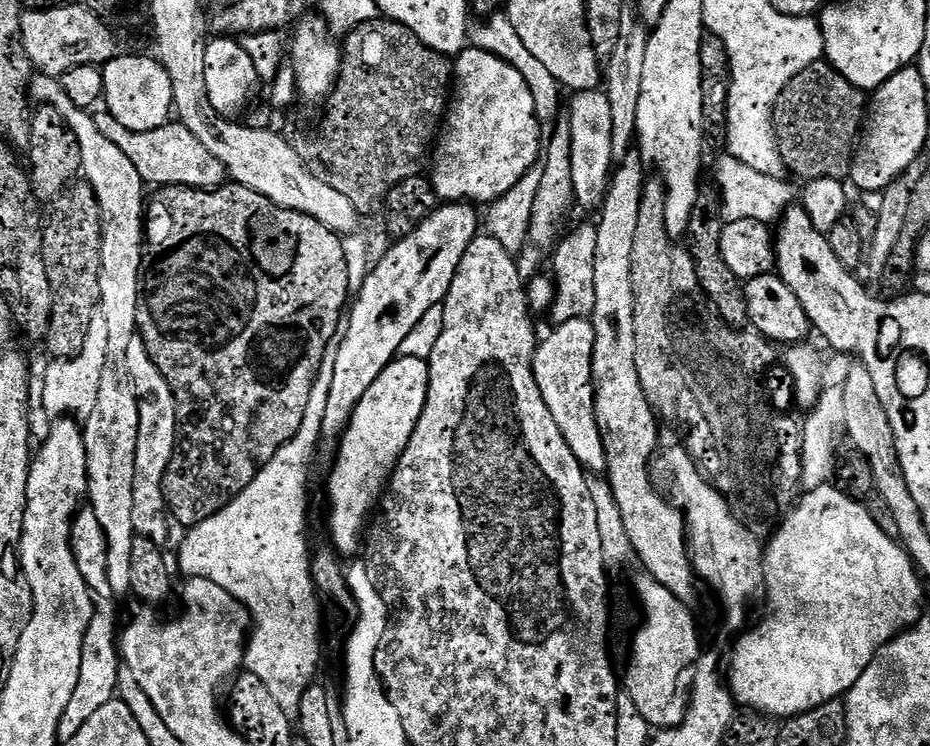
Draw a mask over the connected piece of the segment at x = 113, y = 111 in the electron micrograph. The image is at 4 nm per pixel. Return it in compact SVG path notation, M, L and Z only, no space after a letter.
M121 54L102 68L104 73L102 100L106 105L106 111L114 118L118 118L118 122L122 122L122 126L126 126L126 130L131 132L158 130L163 124L169 123L174 112L170 74L166 74L159 60L148 56Z

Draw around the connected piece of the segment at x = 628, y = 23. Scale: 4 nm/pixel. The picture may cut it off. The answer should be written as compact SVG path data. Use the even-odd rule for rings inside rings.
M626 6L622 10L622 31L618 34L618 46L606 61L606 75L602 84L610 98L610 114L614 125L612 158L619 162L633 151L638 126L638 101L642 95L642 74L646 63L646 46L650 35L649 25L636 14L635 7Z

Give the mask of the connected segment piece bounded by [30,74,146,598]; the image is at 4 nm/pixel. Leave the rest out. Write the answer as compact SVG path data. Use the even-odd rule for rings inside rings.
M33 75L30 96L37 105L56 108L58 114L66 118L70 130L74 130L82 150L82 176L98 198L100 217L104 223L98 312L106 320L109 345L106 346L104 368L100 371L98 402L95 403L94 412L82 424L88 467L86 500L92 503L89 504L90 510L98 518L102 534L106 534L107 578L112 593L118 598L127 597L131 593L131 551L137 538L134 528L134 474L140 429L140 399L136 396L136 387L126 366L126 350L138 336L136 319L140 266L144 263L146 243L146 185L138 170L134 170L134 162L130 162L130 158L126 158L126 154L122 154L122 150L98 130L95 115L70 102L63 83L57 77Z

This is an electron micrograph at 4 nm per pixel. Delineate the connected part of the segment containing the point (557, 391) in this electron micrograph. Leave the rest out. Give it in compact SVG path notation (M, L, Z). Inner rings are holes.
M588 318L565 320L556 325L557 328L536 345L536 353L532 359L534 378L546 402L546 410L550 410L554 422L558 422L558 430L562 430L562 438L566 438L566 446L570 446L574 458L584 468L585 473L604 474L608 471L606 450L602 446L602 434L596 421L592 385L594 326Z

